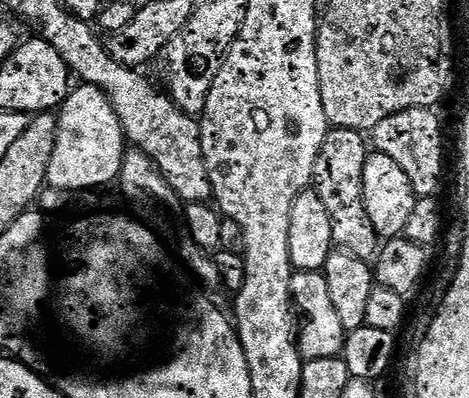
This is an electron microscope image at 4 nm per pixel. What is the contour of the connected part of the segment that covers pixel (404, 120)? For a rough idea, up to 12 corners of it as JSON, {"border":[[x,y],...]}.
{"border":[[431,108],[402,110],[370,132],[417,197],[436,196],[444,132]]}

